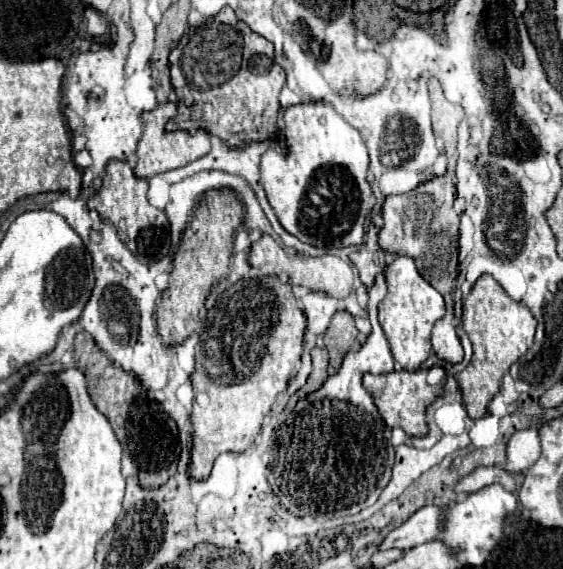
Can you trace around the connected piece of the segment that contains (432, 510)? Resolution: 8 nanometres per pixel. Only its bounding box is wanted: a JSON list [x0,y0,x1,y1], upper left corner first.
[379,507,441,549]

